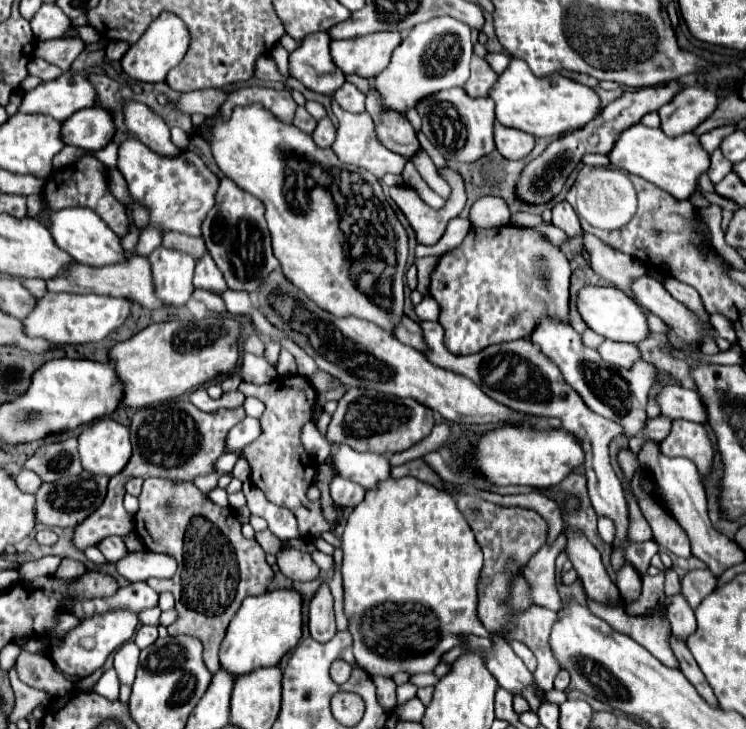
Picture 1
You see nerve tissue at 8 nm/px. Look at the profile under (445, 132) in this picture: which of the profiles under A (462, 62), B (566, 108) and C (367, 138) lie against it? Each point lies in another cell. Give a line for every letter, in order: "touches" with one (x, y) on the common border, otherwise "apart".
A: touches (437, 91)
B: touches (493, 106)
C: apart

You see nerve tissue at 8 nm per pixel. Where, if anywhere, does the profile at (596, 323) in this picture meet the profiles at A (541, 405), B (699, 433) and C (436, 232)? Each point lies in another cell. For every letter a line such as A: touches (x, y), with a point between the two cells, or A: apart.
A: apart
B: apart
C: apart

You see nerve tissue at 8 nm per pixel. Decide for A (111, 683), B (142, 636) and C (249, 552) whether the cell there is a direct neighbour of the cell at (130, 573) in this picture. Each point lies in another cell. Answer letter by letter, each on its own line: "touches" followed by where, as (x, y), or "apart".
A: apart
B: apart
C: touches (170, 555)

